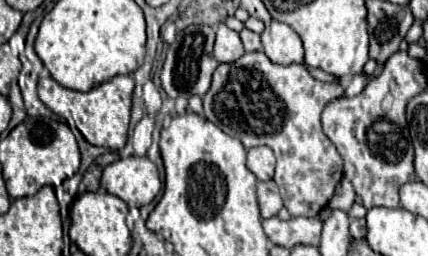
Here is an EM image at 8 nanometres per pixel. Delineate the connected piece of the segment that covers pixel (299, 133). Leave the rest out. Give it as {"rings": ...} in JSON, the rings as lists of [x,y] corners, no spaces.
{"rings":[[[262,51],[244,53],[238,61],[220,63],[216,67],[212,77],[212,87],[204,95],[204,117],[230,137],[240,139],[246,149],[258,145],[270,147],[278,159],[274,183],[280,187],[284,207],[290,211],[292,217],[316,217],[318,211],[330,203],[334,189],[342,179],[342,157],[332,145],[332,141],[328,141],[328,137],[324,135],[320,123],[324,107],[342,95],[344,87],[314,79],[304,65],[286,67],[272,63]]]}

